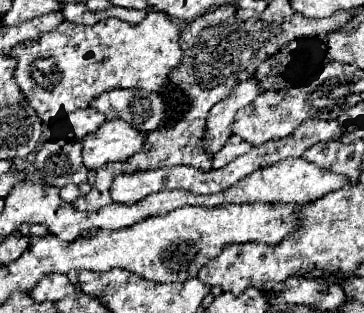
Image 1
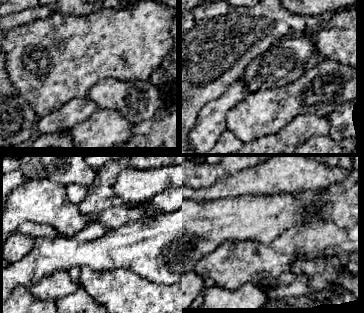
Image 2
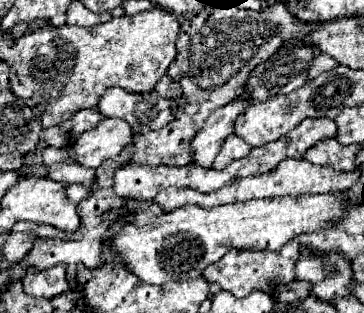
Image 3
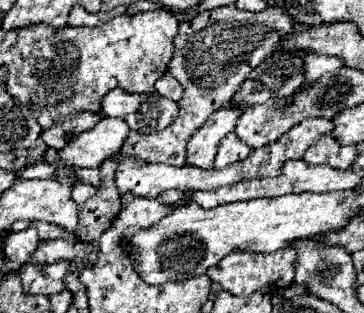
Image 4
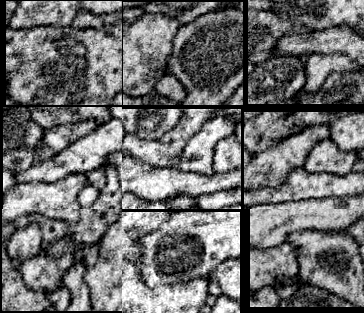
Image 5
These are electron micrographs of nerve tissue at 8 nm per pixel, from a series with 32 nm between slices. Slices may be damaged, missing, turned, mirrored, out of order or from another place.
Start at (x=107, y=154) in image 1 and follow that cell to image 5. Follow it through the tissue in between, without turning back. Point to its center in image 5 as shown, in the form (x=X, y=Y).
(x=87, y=154)

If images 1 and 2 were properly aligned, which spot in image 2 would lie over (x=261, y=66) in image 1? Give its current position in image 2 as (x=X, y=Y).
(x=253, y=62)

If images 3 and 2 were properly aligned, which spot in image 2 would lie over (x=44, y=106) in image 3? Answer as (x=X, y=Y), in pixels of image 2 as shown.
(x=37, y=96)

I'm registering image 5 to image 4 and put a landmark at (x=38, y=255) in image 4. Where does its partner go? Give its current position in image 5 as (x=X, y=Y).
(x=40, y=253)

